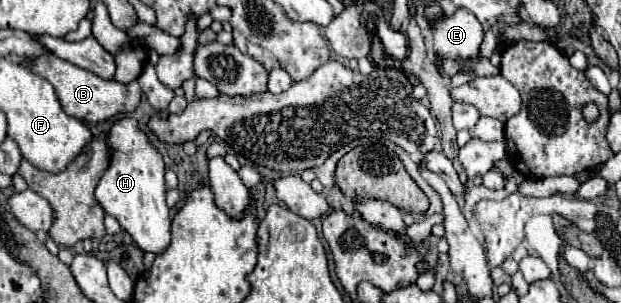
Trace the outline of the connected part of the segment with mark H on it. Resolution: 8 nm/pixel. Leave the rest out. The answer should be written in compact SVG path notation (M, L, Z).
M134 119L116 121L108 133L108 145L112 151L110 167L96 187L96 199L104 211L118 219L120 227L130 233L134 243L144 253L160 255L170 245L170 209L166 205L164 185L164 161L162 155L150 145L148 135L138 129Z

